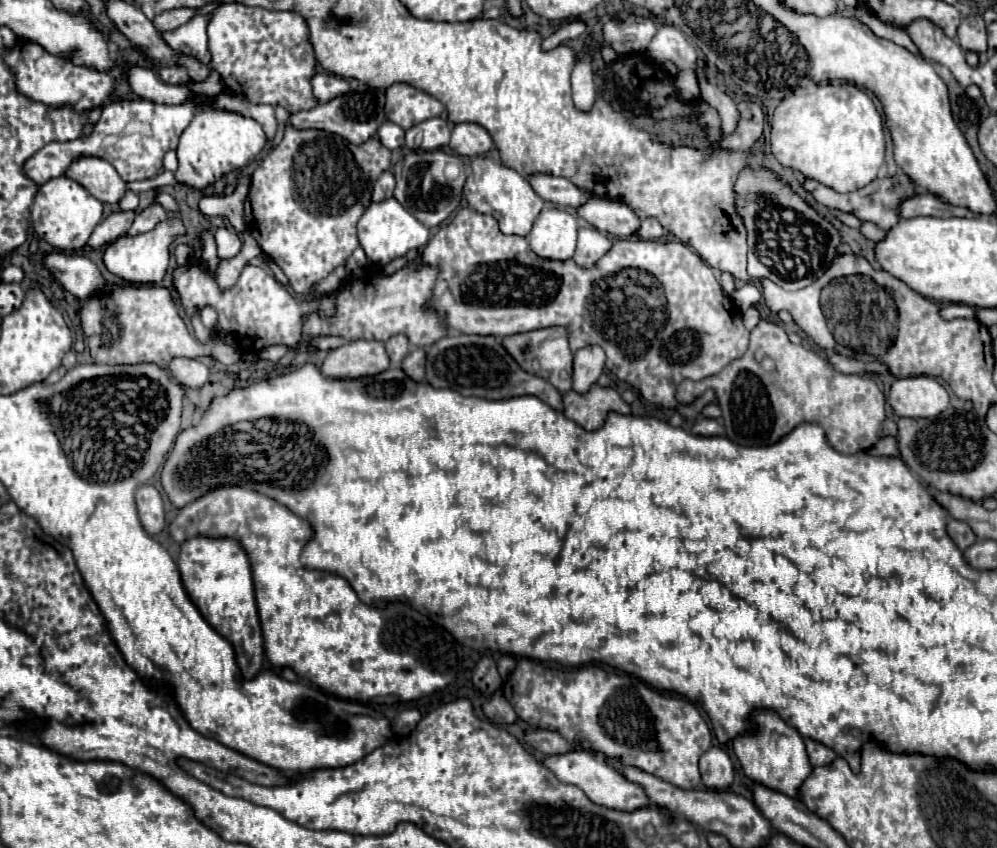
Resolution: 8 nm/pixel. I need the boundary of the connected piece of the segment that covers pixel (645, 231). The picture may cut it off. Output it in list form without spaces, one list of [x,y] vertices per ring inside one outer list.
[[[645,218],[645,220],[641,222],[641,228],[639,228],[637,236],[643,238],[643,240],[657,240],[657,238],[665,236],[665,230],[663,230],[663,226],[659,224],[657,218]]]

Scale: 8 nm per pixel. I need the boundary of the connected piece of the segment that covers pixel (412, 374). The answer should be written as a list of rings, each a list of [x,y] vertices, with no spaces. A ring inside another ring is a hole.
[[[413,348],[407,358],[403,360],[401,368],[405,370],[405,374],[409,378],[413,378],[415,382],[423,382],[425,380],[425,350],[423,348]]]

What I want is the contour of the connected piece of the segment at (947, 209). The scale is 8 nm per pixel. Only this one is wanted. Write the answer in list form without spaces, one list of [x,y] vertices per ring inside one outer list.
[[[917,194],[915,198],[909,198],[901,204],[901,216],[903,218],[917,218],[917,216],[933,216],[933,218],[951,218],[951,216],[961,216],[961,218],[977,218],[979,214],[963,208],[963,206],[953,206],[943,202],[935,194]]]

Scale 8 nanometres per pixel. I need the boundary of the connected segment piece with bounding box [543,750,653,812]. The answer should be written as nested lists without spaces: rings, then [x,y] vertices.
[[[575,750],[575,752],[569,752],[569,754],[561,754],[561,756],[549,756],[543,764],[561,782],[579,786],[589,796],[589,800],[593,800],[599,806],[613,808],[613,810],[623,810],[623,812],[633,812],[633,808],[649,808],[649,806],[653,806],[651,800],[647,798],[645,790],[641,788],[641,784],[635,784],[635,782],[627,780],[621,770],[613,768],[603,758],[597,758],[593,752]]]

